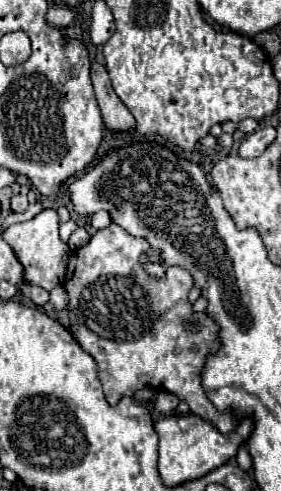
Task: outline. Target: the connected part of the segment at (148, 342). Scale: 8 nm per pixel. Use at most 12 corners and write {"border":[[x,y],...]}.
{"border":[[112,223],[74,251],[64,289],[106,400],[156,387],[222,433],[202,389],[220,327],[192,273],[162,279]]}

